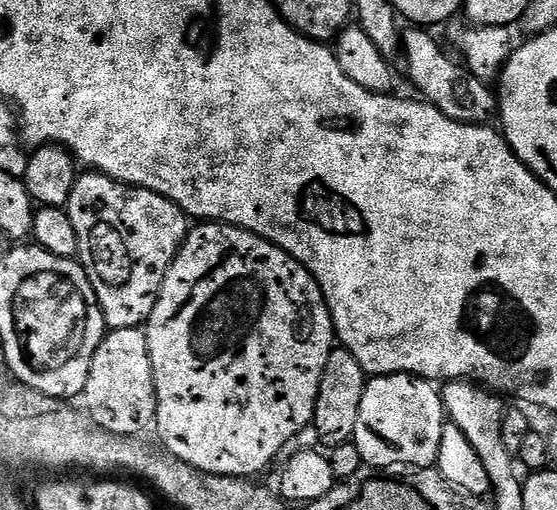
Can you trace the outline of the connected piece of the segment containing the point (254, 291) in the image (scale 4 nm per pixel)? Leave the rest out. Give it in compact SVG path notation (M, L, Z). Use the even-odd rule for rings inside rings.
M198 223L186 234L186 242L180 247L176 259L170 264L168 275L158 292L156 307L147 319L144 332L148 339L148 355L152 359L154 390L158 400L156 430L163 441L165 452L199 469L202 473L215 473L221 477L253 478L254 473L262 473L285 450L288 439L314 420L314 404L320 391L320 379L324 375L324 363L328 363L330 350L335 348L334 324L316 279L292 255L288 255L278 245L265 241L246 229L221 223Z

